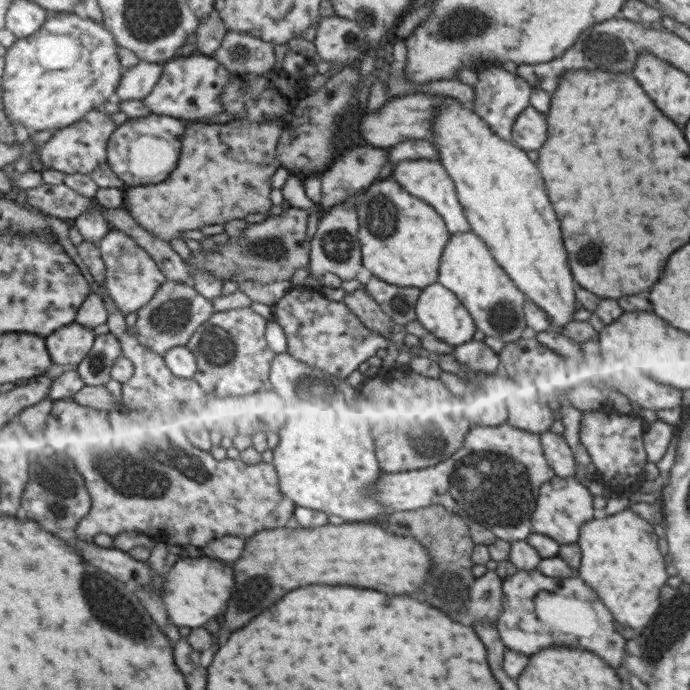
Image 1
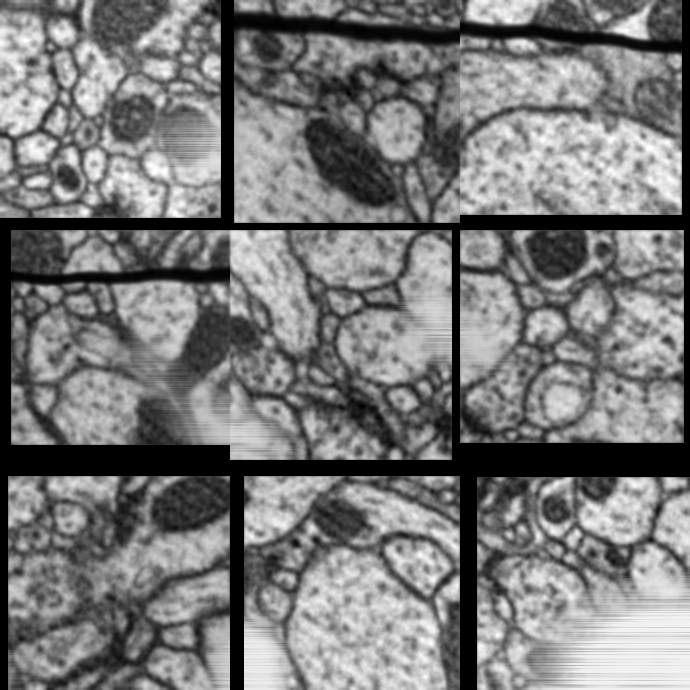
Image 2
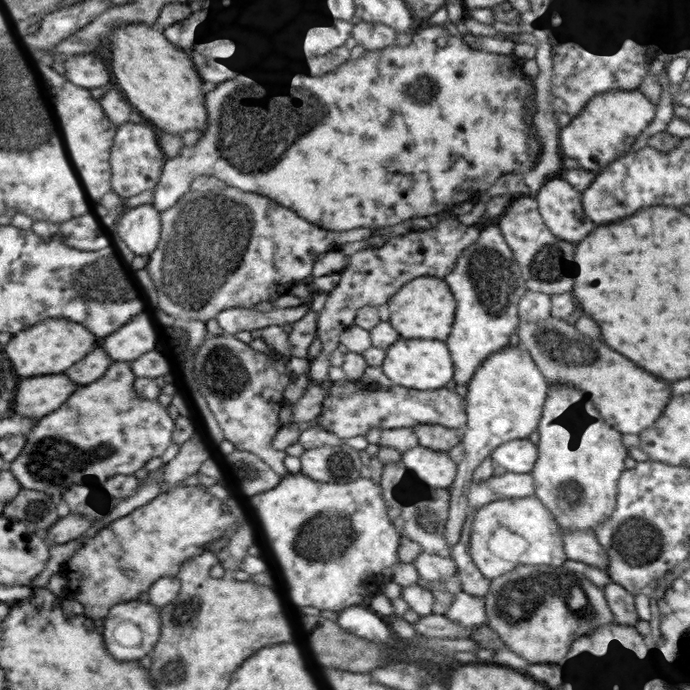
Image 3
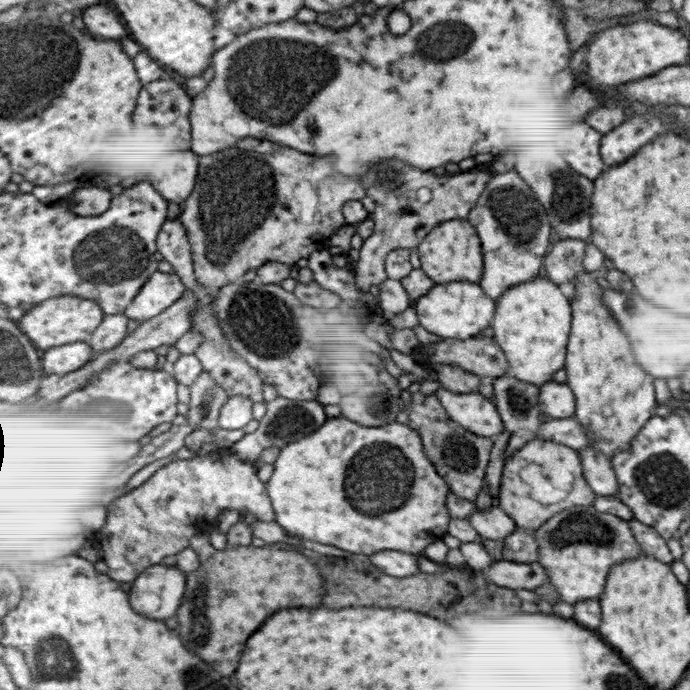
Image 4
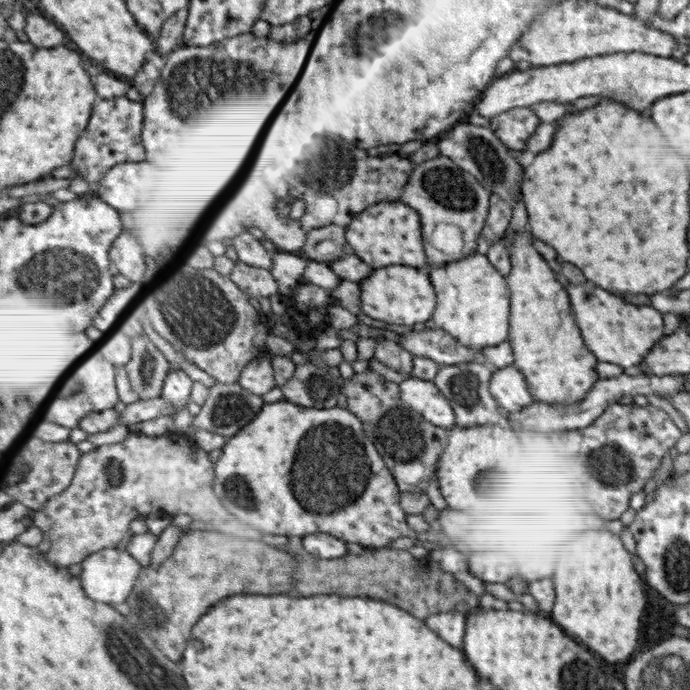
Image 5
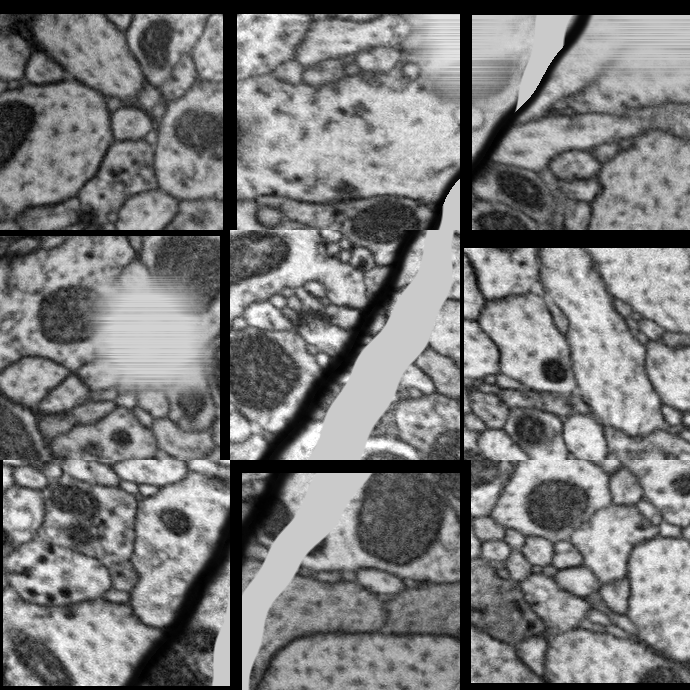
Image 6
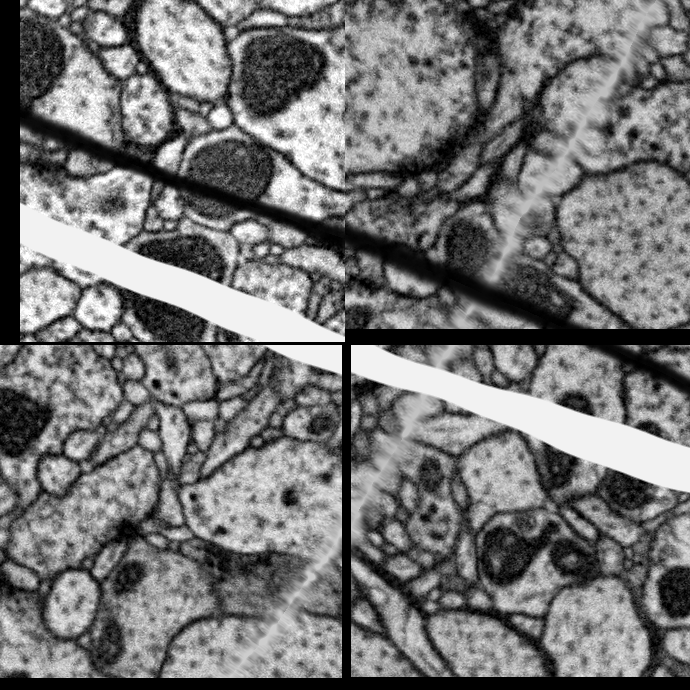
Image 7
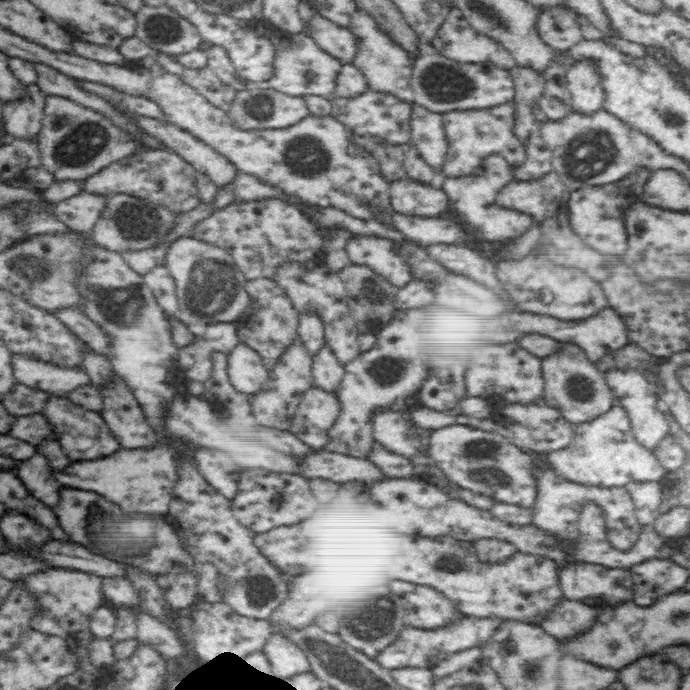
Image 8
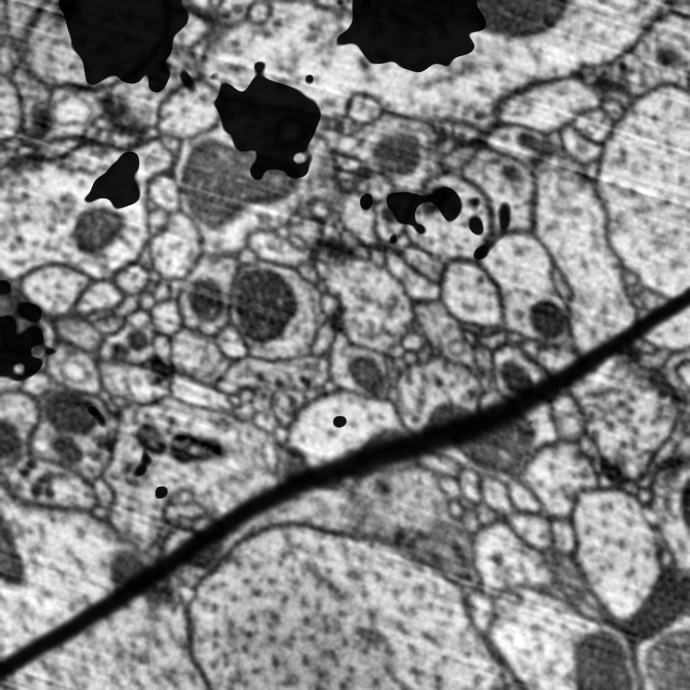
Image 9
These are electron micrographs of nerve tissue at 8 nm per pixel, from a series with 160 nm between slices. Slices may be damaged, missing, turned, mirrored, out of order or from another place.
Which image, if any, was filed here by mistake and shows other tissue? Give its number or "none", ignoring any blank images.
8

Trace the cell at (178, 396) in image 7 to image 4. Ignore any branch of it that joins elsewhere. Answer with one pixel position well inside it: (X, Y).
(234, 375)

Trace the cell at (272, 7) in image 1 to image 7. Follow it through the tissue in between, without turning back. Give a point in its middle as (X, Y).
(227, 2)

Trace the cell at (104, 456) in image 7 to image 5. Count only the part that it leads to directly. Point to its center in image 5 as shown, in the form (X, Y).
(147, 369)

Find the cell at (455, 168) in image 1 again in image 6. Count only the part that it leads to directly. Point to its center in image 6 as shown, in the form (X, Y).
(608, 362)

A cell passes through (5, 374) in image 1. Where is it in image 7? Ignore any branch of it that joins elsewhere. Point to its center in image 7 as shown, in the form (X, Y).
(24, 305)

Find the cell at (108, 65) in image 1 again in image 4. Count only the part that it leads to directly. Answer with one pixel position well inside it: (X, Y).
(57, 103)

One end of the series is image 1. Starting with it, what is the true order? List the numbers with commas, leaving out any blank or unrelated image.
1, 2, 9, 6, 5, 4, 3, 7

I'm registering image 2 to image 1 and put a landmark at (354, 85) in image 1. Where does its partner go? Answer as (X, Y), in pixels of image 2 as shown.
(92, 571)

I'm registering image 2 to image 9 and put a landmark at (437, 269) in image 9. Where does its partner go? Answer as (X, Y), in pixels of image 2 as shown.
(609, 554)

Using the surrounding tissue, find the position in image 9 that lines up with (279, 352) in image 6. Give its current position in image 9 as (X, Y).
(282, 283)

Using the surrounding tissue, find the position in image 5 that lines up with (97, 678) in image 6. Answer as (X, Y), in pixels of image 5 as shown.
(14, 615)

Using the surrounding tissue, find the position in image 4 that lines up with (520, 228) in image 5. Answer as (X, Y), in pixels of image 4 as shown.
(584, 244)

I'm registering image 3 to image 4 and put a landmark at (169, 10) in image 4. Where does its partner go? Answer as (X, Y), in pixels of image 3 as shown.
(151, 54)

